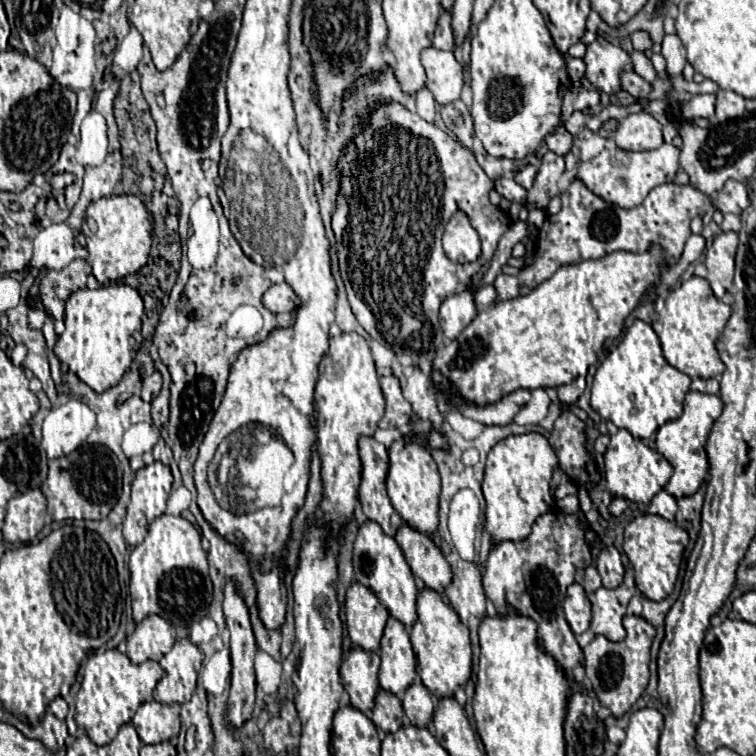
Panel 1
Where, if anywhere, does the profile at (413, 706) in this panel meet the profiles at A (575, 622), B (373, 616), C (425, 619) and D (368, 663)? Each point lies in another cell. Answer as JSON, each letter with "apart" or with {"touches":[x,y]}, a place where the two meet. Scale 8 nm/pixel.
{"A":"apart","B":"apart","C":{"touches":[426,687]},"D":"apart"}

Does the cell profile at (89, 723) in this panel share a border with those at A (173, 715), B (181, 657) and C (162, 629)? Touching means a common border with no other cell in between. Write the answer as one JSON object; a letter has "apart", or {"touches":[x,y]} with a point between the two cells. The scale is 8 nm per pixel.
{"A":{"touches":[138,707]},"B":{"touches":[159,680]},"C":{"touches":[140,663]}}

